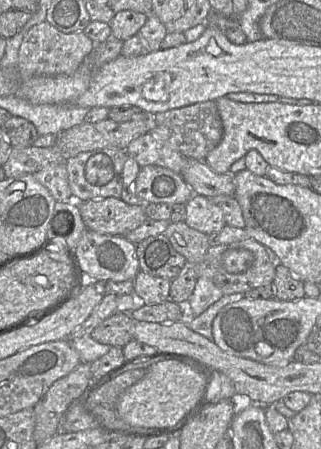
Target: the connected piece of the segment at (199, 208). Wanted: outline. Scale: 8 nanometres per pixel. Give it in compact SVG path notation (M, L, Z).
M194 194L185 208L186 224L206 235L216 233L226 225L221 208L209 197Z

